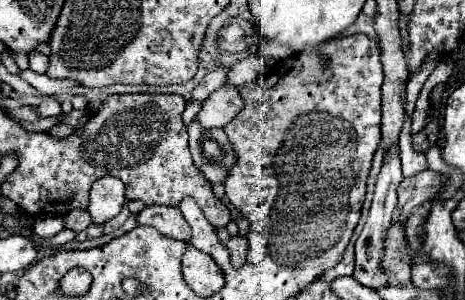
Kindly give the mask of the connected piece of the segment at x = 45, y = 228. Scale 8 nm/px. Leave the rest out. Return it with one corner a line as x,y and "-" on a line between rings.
40,215
32,227
32,233
38,239
50,239
62,229
64,229
64,223
60,215

